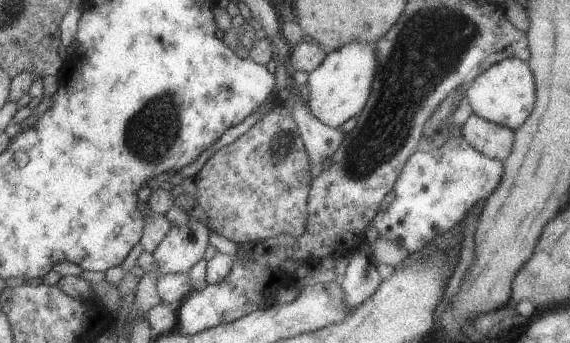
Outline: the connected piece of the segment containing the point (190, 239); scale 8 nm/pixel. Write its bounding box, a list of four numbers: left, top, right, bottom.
[152,219,210,274]

